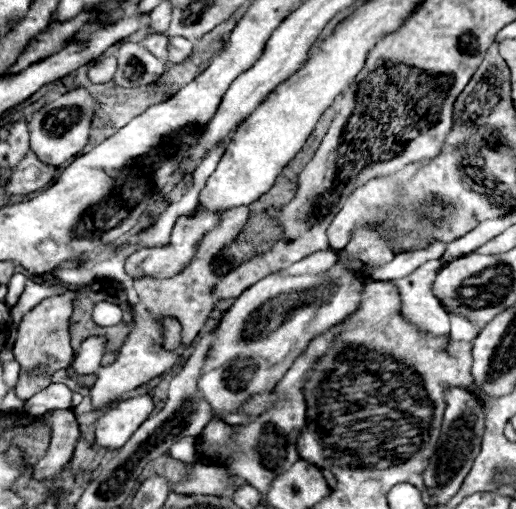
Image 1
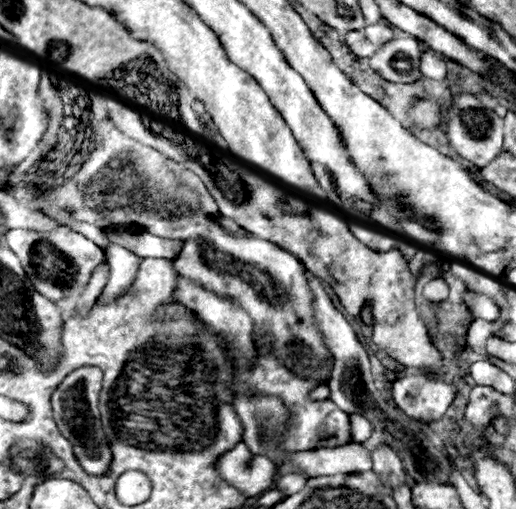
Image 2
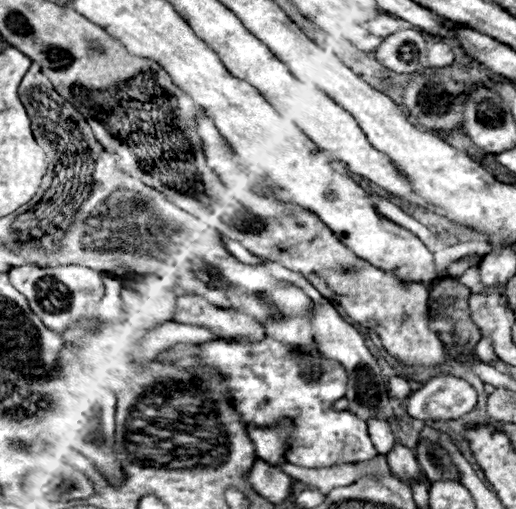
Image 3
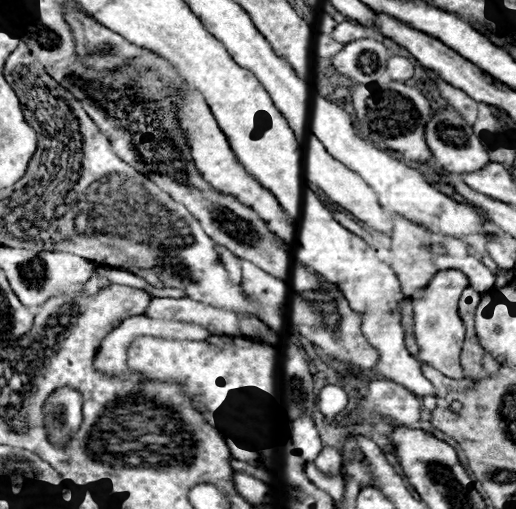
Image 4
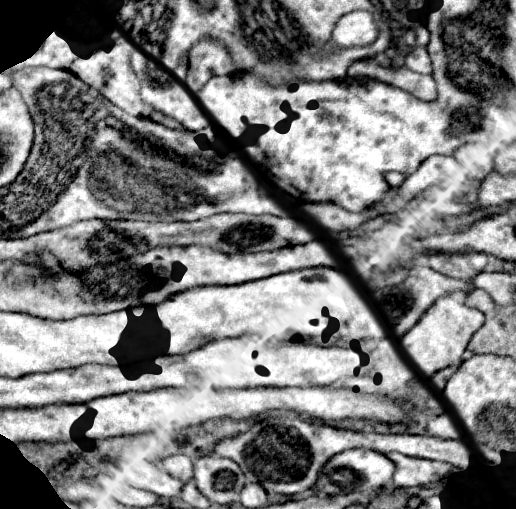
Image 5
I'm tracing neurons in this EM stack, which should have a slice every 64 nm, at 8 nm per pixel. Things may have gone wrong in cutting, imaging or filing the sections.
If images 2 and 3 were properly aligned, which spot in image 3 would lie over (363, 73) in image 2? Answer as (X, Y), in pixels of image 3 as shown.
(368, 67)

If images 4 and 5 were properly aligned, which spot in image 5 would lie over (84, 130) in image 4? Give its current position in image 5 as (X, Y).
(45, 215)

